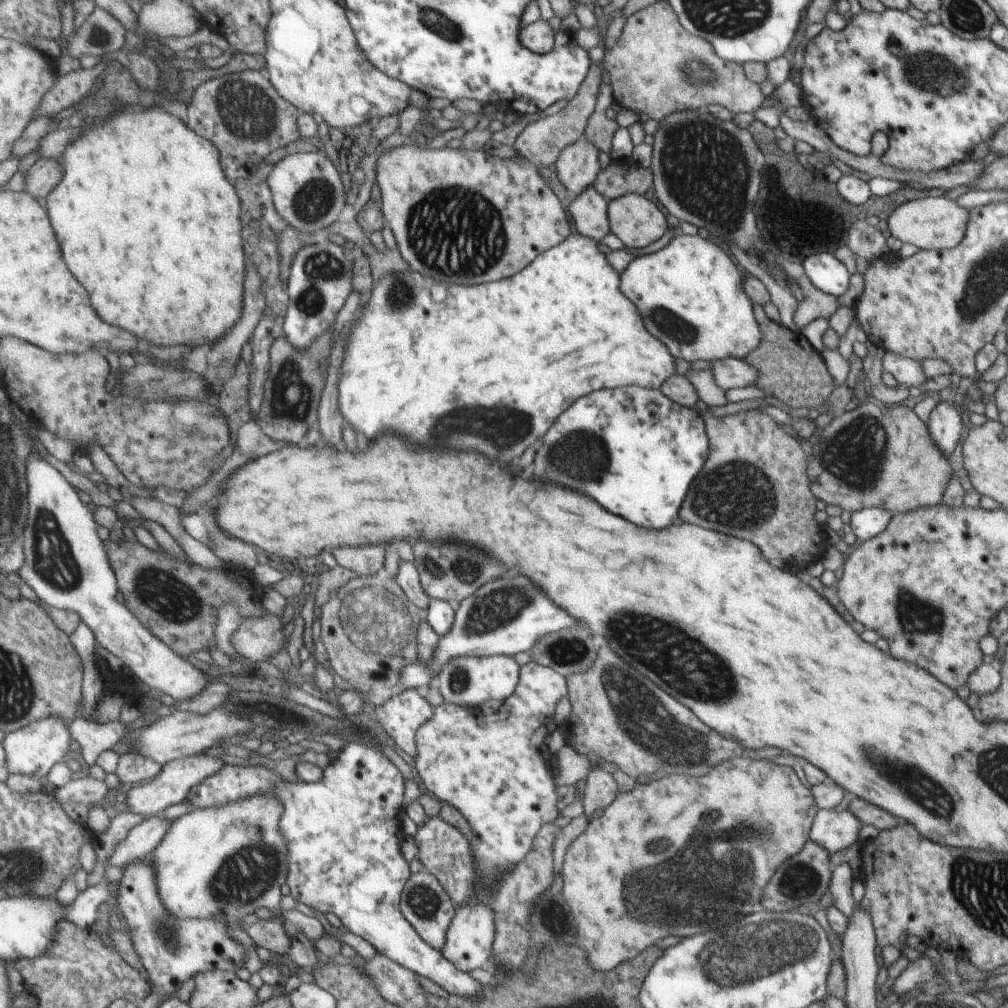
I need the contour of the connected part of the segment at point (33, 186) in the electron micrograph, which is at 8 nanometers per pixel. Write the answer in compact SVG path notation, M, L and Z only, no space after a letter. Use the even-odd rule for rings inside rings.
M39 159L26 172L25 191L37 198L48 198L62 178L59 159Z

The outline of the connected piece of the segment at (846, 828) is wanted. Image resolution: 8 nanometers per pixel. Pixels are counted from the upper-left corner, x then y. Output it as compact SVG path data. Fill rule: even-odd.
M819 808L811 827L810 840L823 847L831 857L858 839L859 825L861 822L849 810L837 812Z

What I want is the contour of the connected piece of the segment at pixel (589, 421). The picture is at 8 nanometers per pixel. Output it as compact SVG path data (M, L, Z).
M659 389L597 390L557 418L557 426L541 440L529 474L533 480L581 490L635 526L661 530L675 520L689 484L708 459L705 432L697 406L683 407Z

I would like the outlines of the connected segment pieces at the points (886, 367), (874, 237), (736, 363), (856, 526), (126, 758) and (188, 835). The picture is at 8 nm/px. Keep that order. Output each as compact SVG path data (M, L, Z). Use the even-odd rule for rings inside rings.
M885 350L882 359L882 370L886 371L897 384L918 387L928 380L923 374L921 364L922 362L919 360L909 359Z
M865 220L851 224L847 238L847 249L856 257L867 262L881 257L888 252L886 240L877 227L869 226Z
M721 359L710 363L711 369L708 372L721 391L753 385L759 378L757 366L743 359Z
M874 507L854 511L851 513L851 522L849 523L852 530L849 539L852 542L861 542L874 538L885 530L890 518L887 511Z
M131 754L123 755L116 775L122 782L123 788L140 785L153 781L161 775L163 768L152 759Z
M256 795L225 809L193 810L176 819L152 856L156 886L164 908L175 919L212 919L227 928L241 926L243 918L267 908L277 912L281 888L288 882L288 847L280 836L284 803Z

